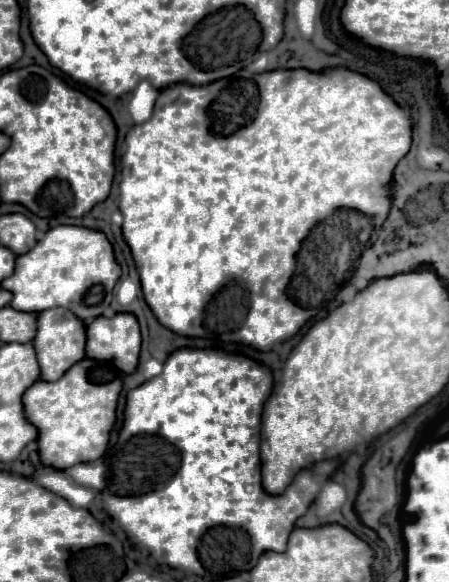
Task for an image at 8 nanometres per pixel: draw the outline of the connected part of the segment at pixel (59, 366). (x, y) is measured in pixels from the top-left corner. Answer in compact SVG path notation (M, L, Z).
M49 308L37 314L37 334L33 338L37 352L37 362L41 366L39 378L45 382L55 382L61 378L75 362L85 358L85 324L67 308Z

